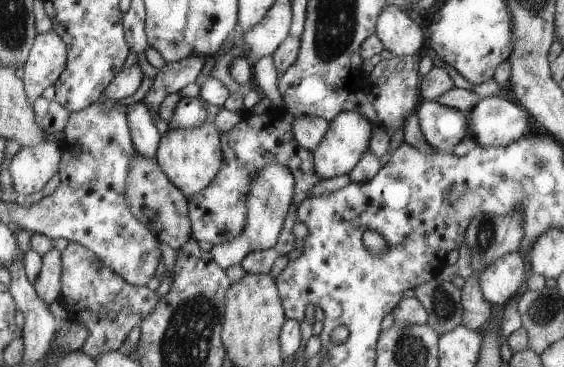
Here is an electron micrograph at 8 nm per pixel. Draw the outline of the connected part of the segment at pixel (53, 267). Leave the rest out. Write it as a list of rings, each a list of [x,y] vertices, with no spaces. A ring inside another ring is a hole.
[[[54,246],[43,256],[42,272],[34,285],[39,296],[49,305],[62,297],[63,272],[63,252]]]

